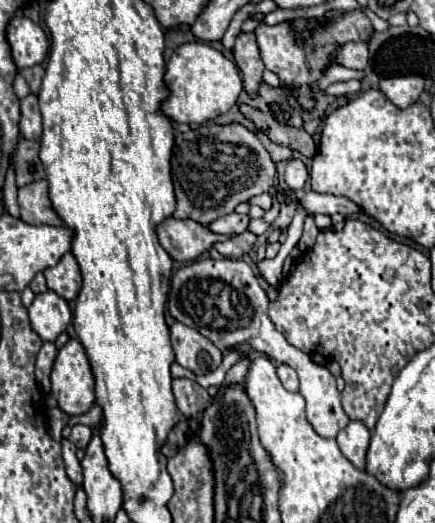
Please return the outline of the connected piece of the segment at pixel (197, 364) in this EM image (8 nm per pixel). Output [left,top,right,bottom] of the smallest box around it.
[170,322,222,376]

